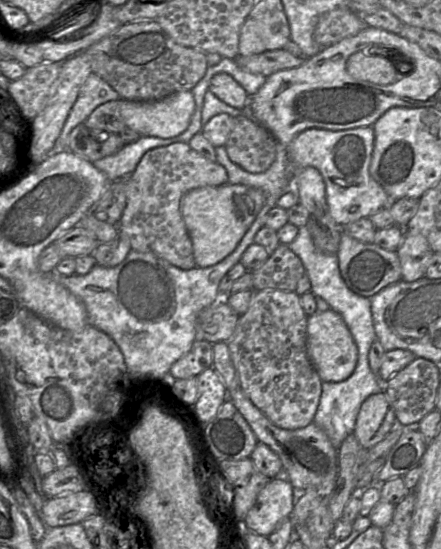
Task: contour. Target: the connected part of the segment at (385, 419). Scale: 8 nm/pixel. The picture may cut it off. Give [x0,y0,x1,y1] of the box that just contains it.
[353,391,396,449]

